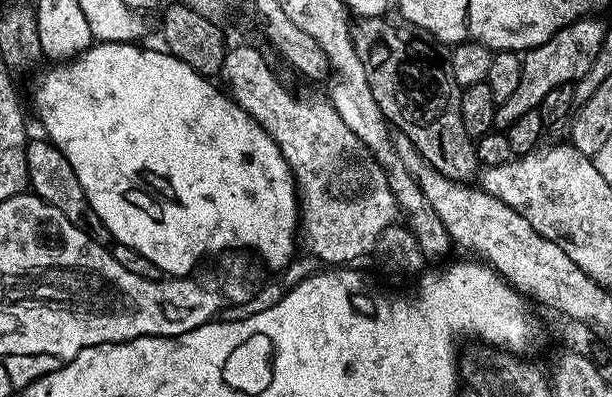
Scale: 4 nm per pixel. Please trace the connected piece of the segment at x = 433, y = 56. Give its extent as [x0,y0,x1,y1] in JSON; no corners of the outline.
[351,16,481,184]

